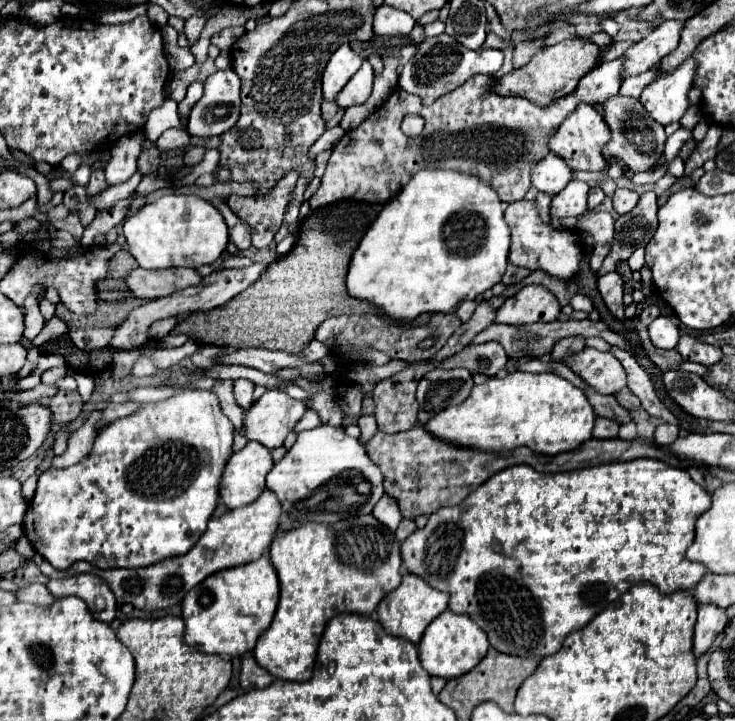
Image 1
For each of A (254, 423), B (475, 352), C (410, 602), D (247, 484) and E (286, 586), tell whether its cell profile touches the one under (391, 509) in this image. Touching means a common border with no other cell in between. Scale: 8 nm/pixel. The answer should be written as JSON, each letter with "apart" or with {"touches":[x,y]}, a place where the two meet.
{"A":"apart","B":"apart","C":"apart","D":"apart","E":{"touches":[382,523]}}

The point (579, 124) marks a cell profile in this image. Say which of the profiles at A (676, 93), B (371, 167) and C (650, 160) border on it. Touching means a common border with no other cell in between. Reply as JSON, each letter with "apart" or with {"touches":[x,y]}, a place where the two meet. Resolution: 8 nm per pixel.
{"A":"apart","B":{"touches":[566,119]},"C":{"touches":[609,140]}}

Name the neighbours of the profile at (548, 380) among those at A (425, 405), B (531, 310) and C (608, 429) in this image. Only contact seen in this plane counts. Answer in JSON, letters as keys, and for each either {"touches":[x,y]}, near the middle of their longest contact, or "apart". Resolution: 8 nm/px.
{"A":{"touches":[449,405]},"B":"apart","C":{"touches":[593,427]}}

